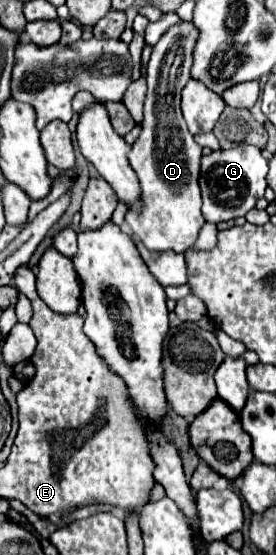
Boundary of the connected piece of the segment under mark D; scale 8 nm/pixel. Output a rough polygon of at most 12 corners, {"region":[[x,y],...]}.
{"region":[[197,29],[151,51],[141,185],[125,223],[153,251],[185,253],[201,215],[201,147],[181,117]]}

